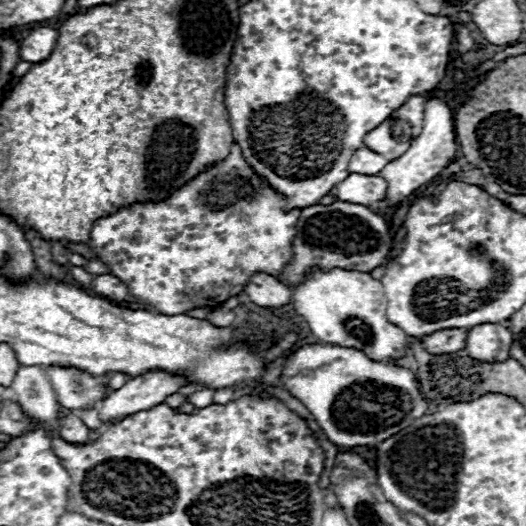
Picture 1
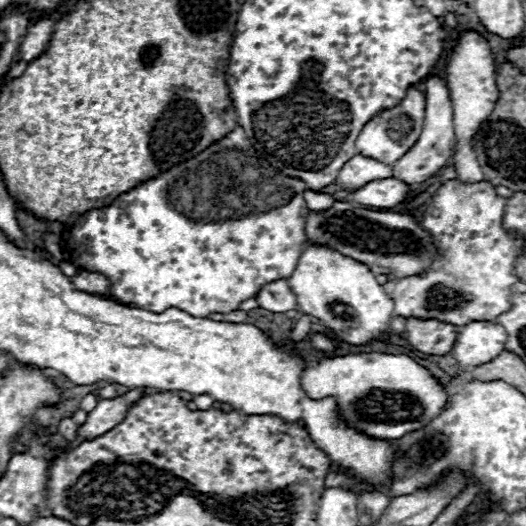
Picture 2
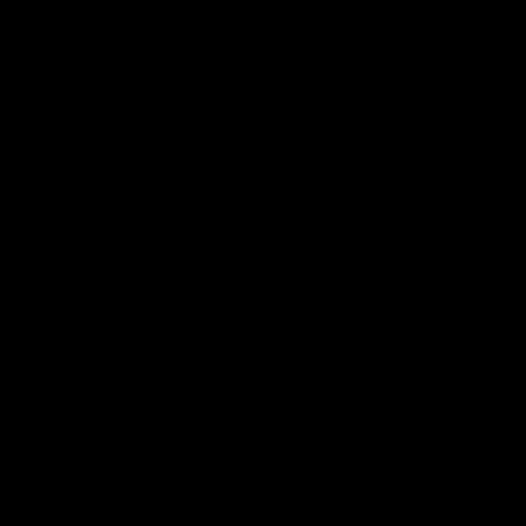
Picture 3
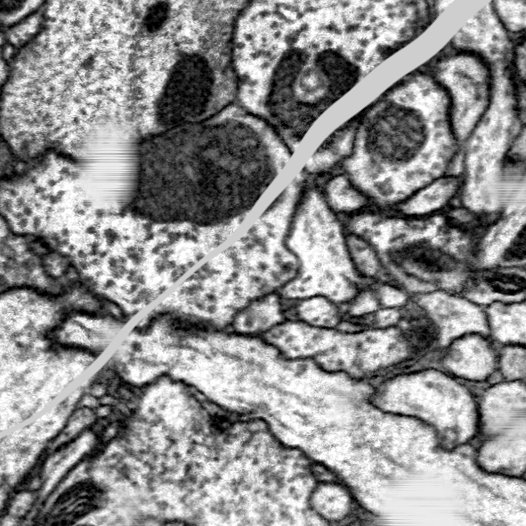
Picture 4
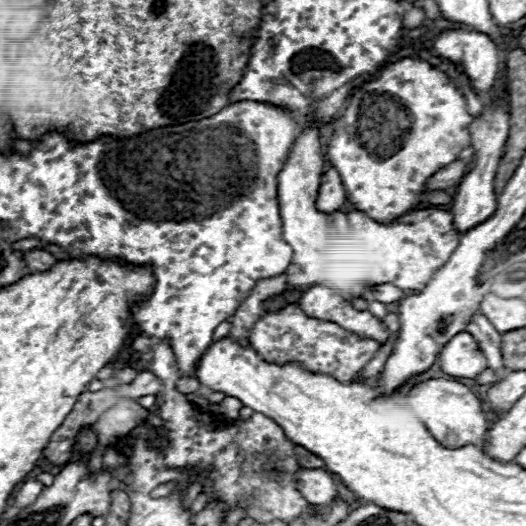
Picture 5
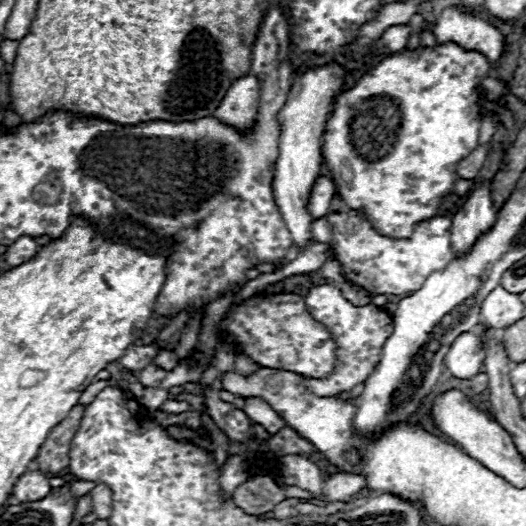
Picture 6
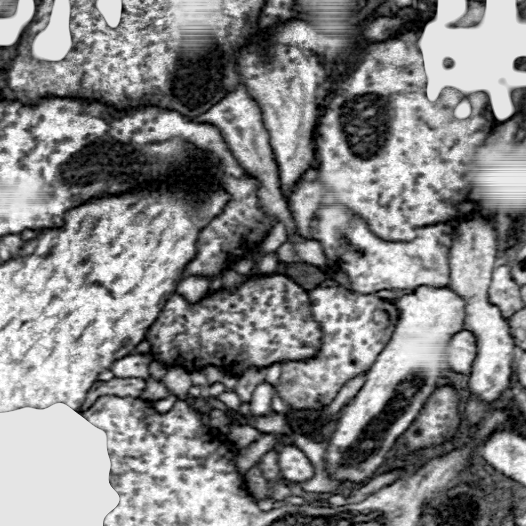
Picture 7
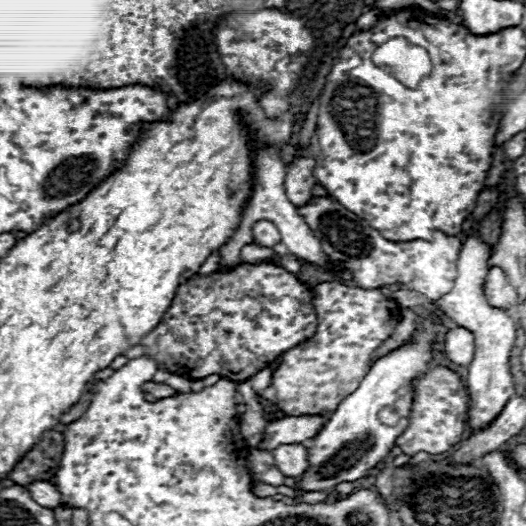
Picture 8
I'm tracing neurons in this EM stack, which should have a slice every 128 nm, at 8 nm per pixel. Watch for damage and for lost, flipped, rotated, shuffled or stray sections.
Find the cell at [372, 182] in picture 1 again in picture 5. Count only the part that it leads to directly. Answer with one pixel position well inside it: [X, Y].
[455, 172]

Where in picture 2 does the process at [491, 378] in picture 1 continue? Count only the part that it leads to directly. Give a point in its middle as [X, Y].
[508, 368]

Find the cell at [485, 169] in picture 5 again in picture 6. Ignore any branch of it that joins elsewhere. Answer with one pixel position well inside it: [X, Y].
[478, 214]

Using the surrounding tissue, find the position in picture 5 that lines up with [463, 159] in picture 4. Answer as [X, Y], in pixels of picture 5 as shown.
[454, 149]

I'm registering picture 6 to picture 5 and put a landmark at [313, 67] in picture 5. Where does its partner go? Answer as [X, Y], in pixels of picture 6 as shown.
[313, 67]

